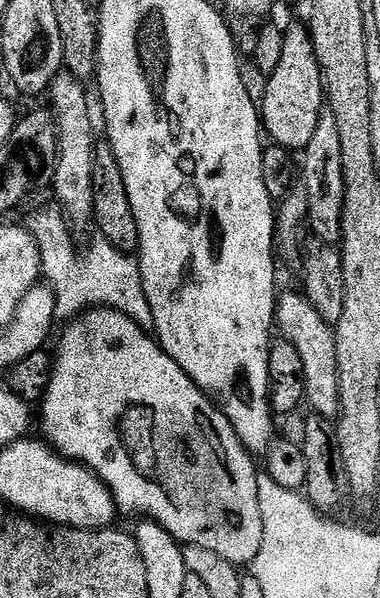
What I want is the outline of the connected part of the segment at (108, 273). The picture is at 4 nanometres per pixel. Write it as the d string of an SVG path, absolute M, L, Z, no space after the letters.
M56 209L34 212L26 220L26 226L38 245L43 278L56 295L57 320L71 321L89 309L110 307L130 317L144 331L153 330L154 317L150 313L150 301L146 301L140 264L129 252L120 251L104 238L96 237L92 248L85 255L79 255L72 244L65 216Z

